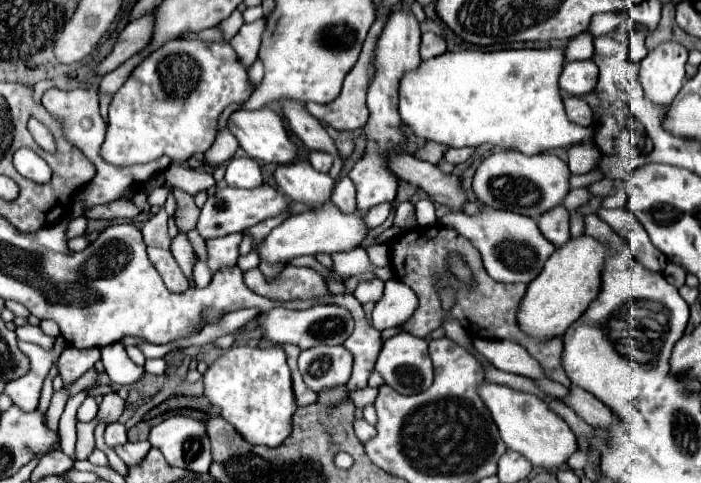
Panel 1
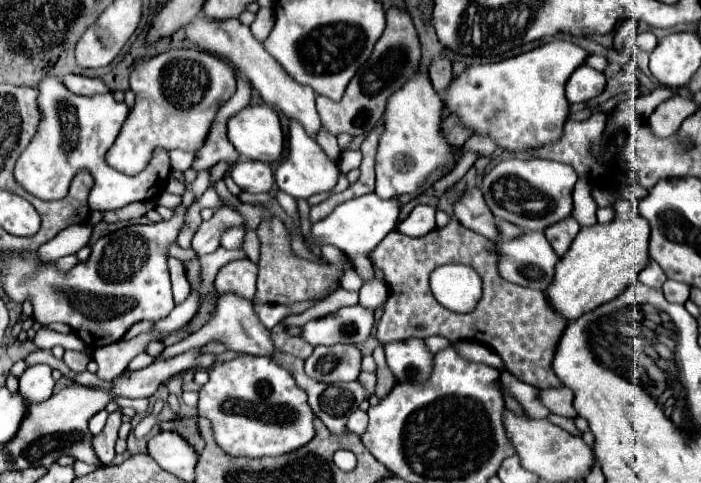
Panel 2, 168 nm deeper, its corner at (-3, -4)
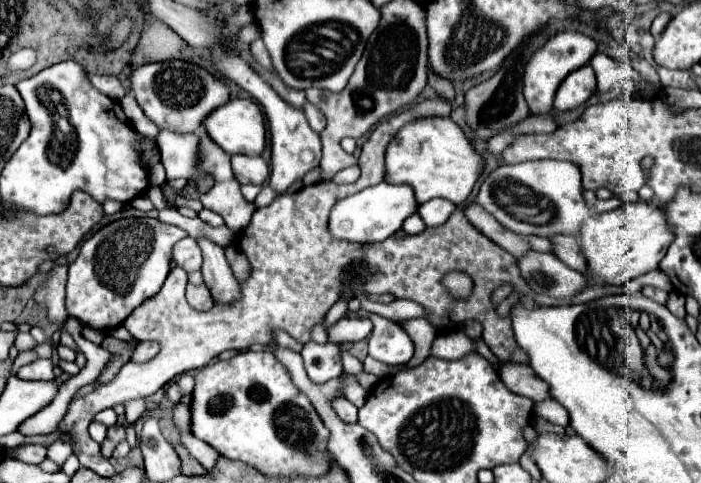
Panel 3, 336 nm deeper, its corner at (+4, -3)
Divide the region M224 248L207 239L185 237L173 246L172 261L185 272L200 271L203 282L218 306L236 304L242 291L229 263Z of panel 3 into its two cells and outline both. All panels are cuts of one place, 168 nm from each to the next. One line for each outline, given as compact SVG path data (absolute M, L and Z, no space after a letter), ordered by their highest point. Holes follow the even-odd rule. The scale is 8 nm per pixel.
M185 237L173 246L172 261L185 272L200 271L202 264L202 251L195 238Z
M207 239L196 241L202 251L200 272L210 297L218 306L236 304L242 296L241 286L229 268L224 248Z

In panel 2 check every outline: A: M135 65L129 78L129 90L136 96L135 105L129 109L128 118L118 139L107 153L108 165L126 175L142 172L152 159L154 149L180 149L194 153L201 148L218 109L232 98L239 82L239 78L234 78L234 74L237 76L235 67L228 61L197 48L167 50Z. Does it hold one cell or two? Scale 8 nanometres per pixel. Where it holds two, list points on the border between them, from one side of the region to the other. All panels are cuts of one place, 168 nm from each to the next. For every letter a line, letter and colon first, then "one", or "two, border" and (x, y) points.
A: one

